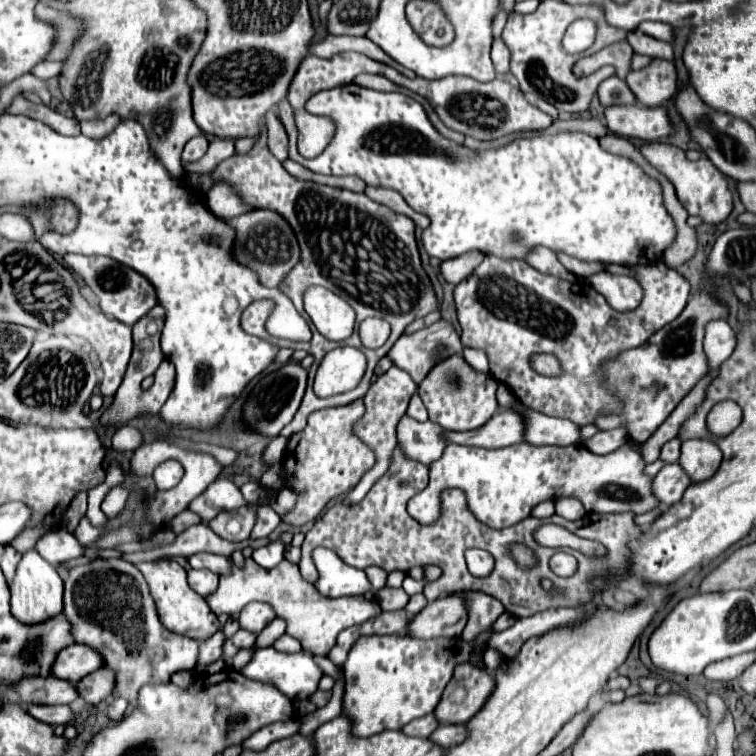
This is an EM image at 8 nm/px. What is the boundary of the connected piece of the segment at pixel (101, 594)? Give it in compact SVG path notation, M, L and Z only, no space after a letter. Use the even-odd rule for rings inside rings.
M111 559L111 561L95 561L91 565L73 567L69 573L69 579L65 581L65 617L73 625L75 641L85 645L95 645L99 653L103 653L105 665L115 669L117 673L117 695L125 697L135 705L137 691L147 683L159 683L169 681L169 677L177 671L189 671L197 667L199 659L199 641L189 641L189 637L173 633L165 629L157 617L155 603L149 595L149 587L143 579L143 575L127 561Z

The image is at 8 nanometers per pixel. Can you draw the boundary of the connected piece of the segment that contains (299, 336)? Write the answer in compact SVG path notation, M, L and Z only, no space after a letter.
M275 305L275 311L265 323L267 331L273 337L281 339L291 339L291 341L309 341L311 331L305 319L297 313L293 305Z

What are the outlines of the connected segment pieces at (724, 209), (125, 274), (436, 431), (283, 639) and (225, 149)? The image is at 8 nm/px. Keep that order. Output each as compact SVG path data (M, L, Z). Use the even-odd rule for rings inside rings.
M647 143L641 147L641 153L653 167L657 167L663 175L671 179L677 197L689 211L689 215L699 215L705 223L721 223L729 217L729 213L733 211L733 195L729 191L729 183L725 175L707 157L701 157L699 161L689 161L683 149L667 143Z
M65 255L63 263L77 273L87 287L99 297L99 307L103 313L119 319L125 325L135 325L143 315L147 315L159 301L155 295L155 287L135 269L119 265L109 257L83 257L83 255Z
M407 415L397 425L397 441L409 457L415 457L415 461L423 461L427 465L437 461L447 447L447 437L441 425L433 421L411 421Z
M287 633L285 635L281 635L275 643L273 643L273 647L277 649L277 651L287 651L287 653L293 653L293 651L301 651L301 645L293 639L293 637L289 637Z
M229 139L211 141L211 143L209 143L209 151L207 151L209 157L215 157L215 165L219 165L221 161L225 161L225 159L231 157L233 153L235 153L235 147L233 147L233 141L229 141Z

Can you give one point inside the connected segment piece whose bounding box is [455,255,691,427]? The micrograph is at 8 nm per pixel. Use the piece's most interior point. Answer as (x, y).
(512, 311)

